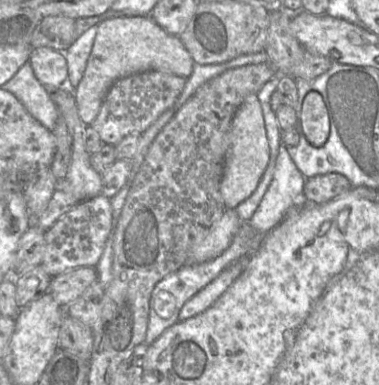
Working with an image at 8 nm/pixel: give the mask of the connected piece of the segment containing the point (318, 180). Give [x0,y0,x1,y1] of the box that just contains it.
[303,173,352,204]

